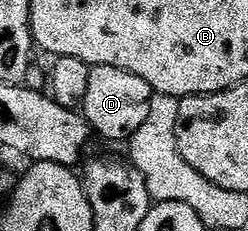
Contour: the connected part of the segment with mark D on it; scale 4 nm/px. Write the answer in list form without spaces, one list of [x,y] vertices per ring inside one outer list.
[[[111,65],[90,67],[83,114],[96,134],[98,131],[105,139],[128,141],[143,126],[143,121],[147,121],[147,112],[151,109],[154,94],[153,87],[147,85],[143,77],[135,77],[135,73],[127,73]]]

